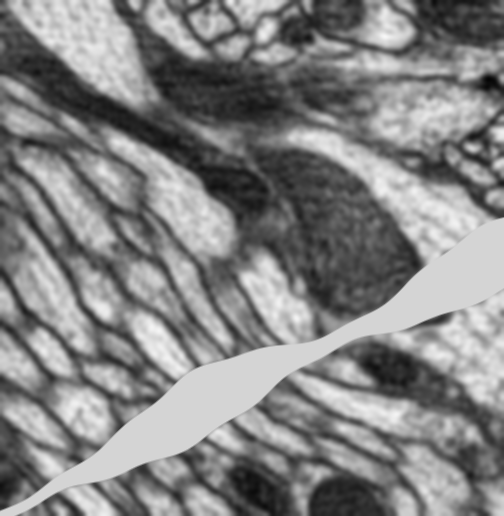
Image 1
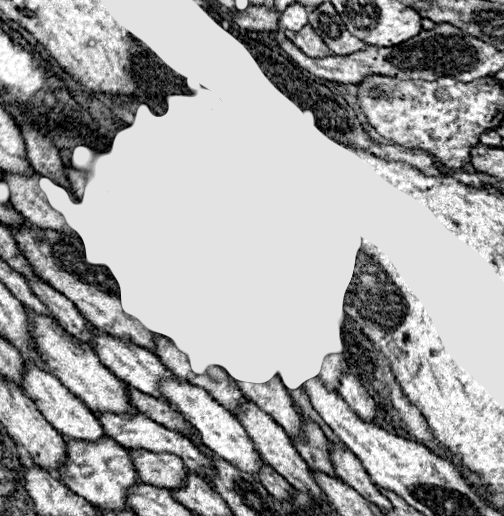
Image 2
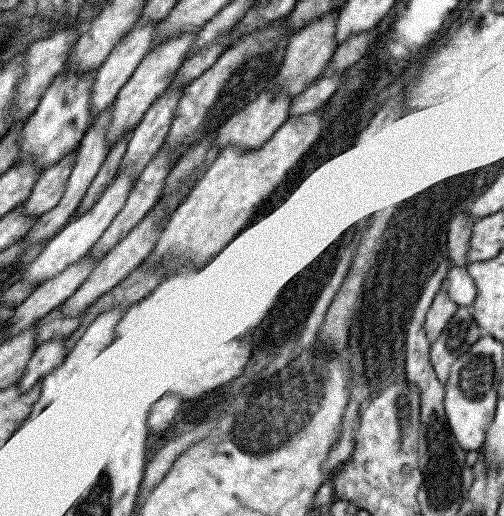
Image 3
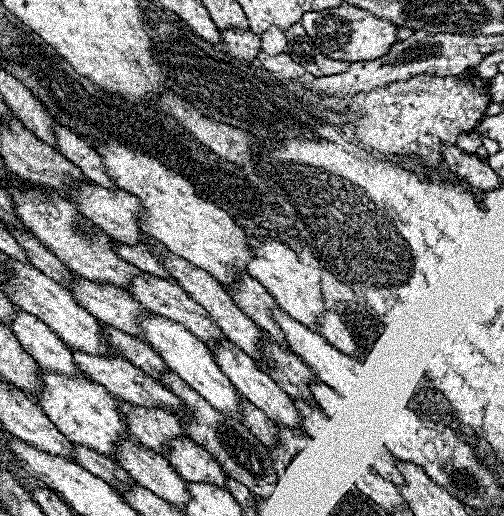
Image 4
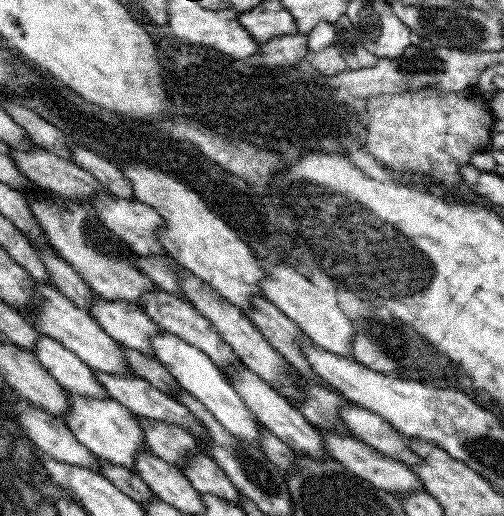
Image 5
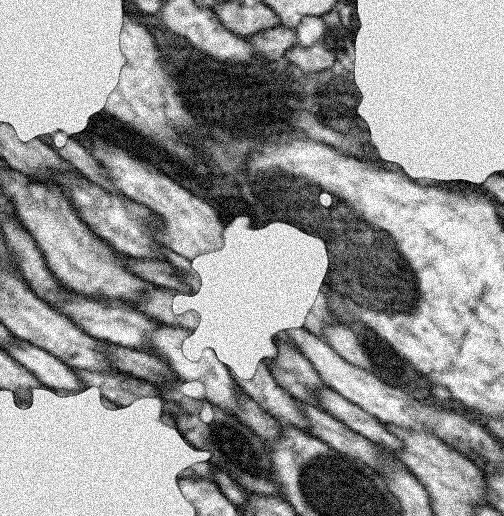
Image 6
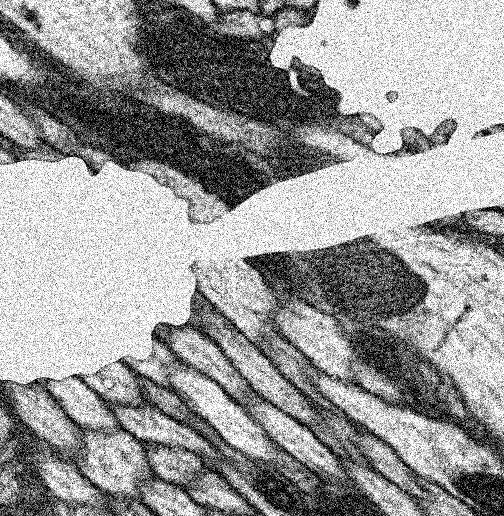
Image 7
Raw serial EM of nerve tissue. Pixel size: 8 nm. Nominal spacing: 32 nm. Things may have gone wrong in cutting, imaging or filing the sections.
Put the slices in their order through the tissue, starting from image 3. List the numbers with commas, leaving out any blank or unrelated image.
3, 2, 7, 5, 4, 1, 6

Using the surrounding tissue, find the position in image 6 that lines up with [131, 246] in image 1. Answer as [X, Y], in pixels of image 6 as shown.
[165, 287]

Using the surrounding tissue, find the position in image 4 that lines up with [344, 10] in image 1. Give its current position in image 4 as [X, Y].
[339, 31]

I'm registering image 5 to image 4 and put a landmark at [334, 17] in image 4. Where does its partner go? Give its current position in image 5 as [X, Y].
[372, 9]

